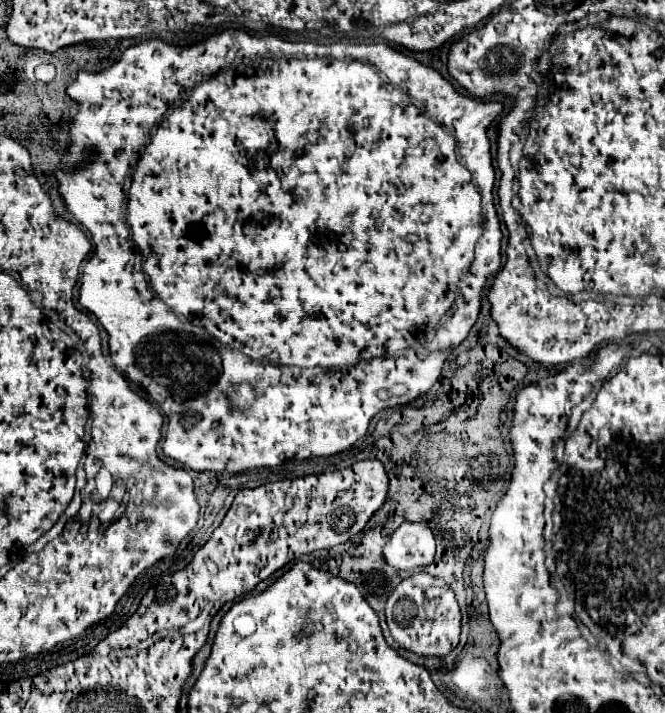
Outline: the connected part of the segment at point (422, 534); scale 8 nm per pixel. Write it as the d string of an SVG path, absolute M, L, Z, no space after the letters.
M402 523L382 549L384 561L400 571L430 565L434 553L434 535L426 523Z

